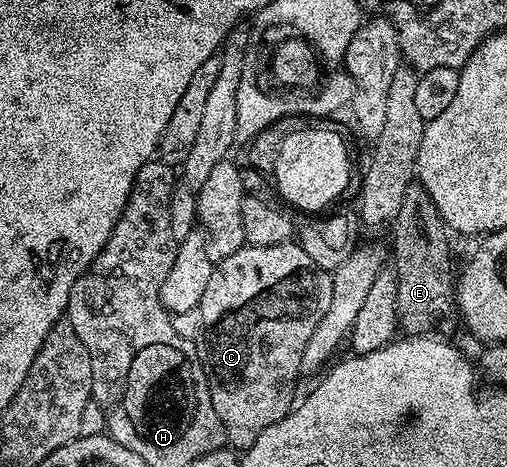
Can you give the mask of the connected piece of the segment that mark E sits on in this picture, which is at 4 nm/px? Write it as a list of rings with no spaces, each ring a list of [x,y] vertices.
[[[412,181],[409,189],[403,194],[401,209],[390,224],[389,232],[395,238],[395,264],[393,270],[397,277],[397,317],[399,327],[407,335],[421,335],[432,330],[435,319],[447,319],[453,315],[453,271],[451,275],[451,247],[447,244],[449,228],[439,216],[437,205],[429,193],[417,181]]]

